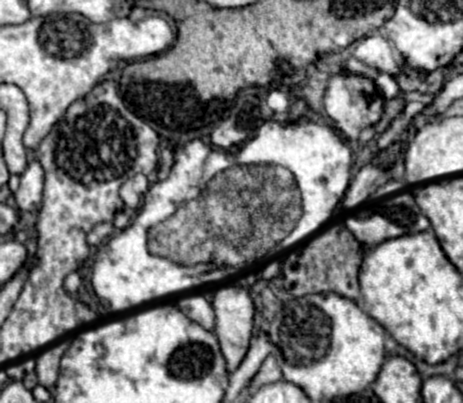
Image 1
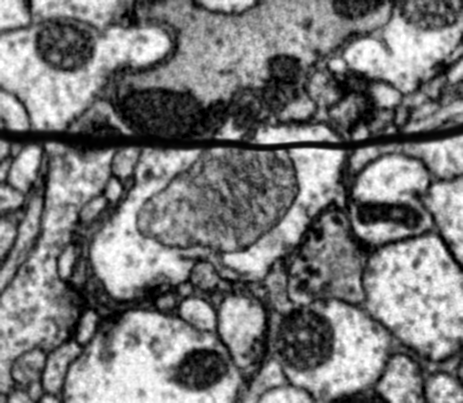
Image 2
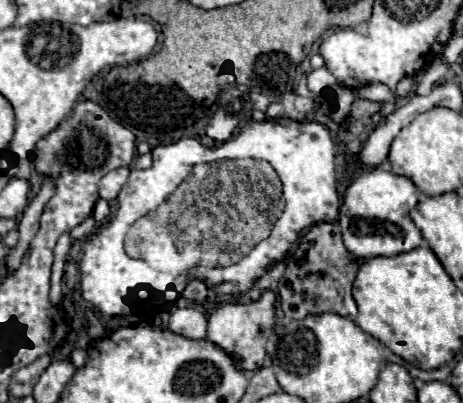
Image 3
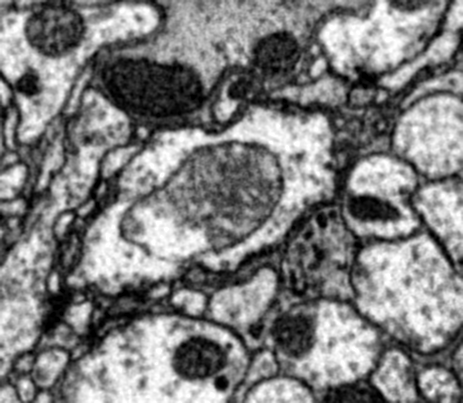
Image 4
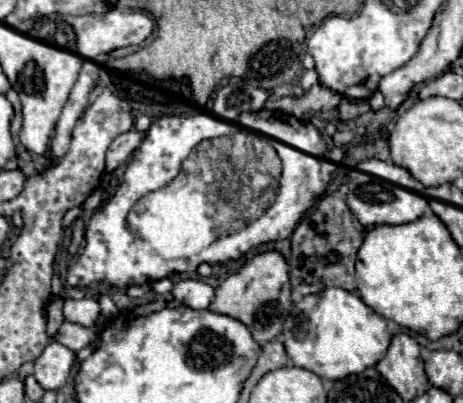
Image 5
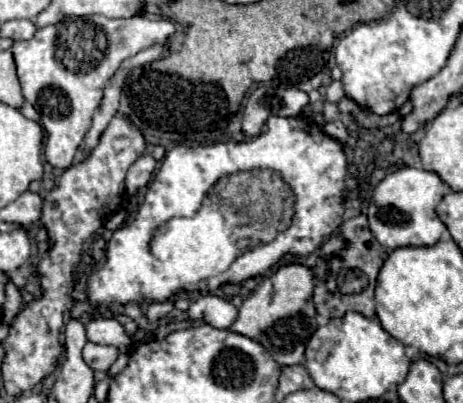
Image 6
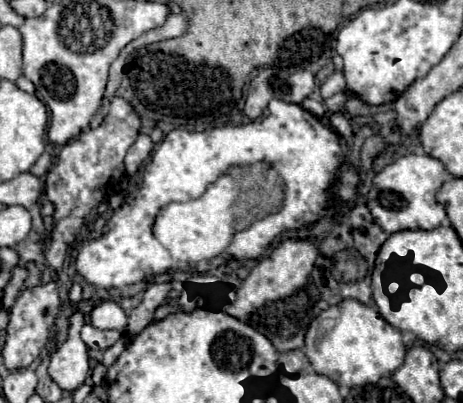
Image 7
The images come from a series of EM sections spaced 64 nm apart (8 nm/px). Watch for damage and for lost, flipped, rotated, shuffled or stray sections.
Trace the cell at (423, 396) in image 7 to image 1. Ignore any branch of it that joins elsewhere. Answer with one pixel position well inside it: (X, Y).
(399, 387)

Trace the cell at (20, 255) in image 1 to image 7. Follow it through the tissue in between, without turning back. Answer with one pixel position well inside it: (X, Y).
(7, 227)

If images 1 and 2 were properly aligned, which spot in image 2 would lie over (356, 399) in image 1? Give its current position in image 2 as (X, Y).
(358, 400)

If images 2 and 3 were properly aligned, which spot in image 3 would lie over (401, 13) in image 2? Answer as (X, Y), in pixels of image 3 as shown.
(385, 6)

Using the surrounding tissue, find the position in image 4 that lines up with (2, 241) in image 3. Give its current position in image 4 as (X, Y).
(2, 222)

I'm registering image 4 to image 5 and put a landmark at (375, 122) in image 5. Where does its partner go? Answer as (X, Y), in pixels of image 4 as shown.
(380, 116)

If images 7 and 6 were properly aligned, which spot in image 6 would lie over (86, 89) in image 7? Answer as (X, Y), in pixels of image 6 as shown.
(85, 109)

